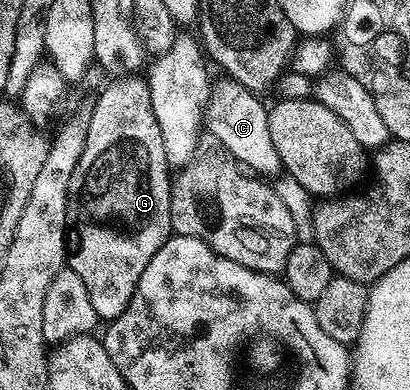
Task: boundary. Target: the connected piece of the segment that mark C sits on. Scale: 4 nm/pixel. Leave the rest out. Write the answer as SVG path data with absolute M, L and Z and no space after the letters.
M222 78L217 85L211 87L209 103L205 106L204 126L207 133L221 140L227 151L236 161L253 173L268 176L277 175L281 171L280 157L274 150L270 139L270 128L267 105L263 105L253 91L229 78Z

